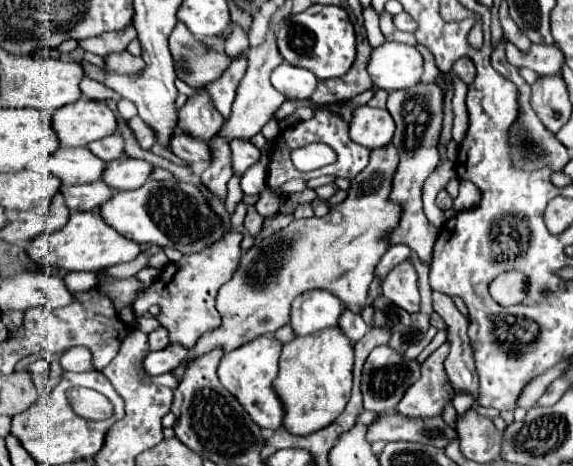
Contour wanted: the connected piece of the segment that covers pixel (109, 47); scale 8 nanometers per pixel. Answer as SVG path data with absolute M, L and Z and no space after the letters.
M130 22L124 30L106 32L106 34L94 36L94 38L86 38L86 40L80 40L78 44L80 44L86 52L92 52L92 54L98 54L98 56L108 56L110 52L126 50L126 46L128 46L134 38L136 38L136 28L134 28L134 24Z

